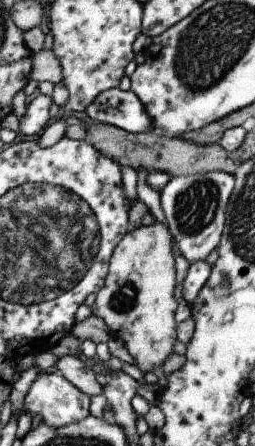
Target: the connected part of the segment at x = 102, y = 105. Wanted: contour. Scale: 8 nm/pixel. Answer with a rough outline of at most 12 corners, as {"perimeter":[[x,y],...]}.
{"perimeter":[[133,90],[100,93],[85,113],[136,134],[154,128]]}

